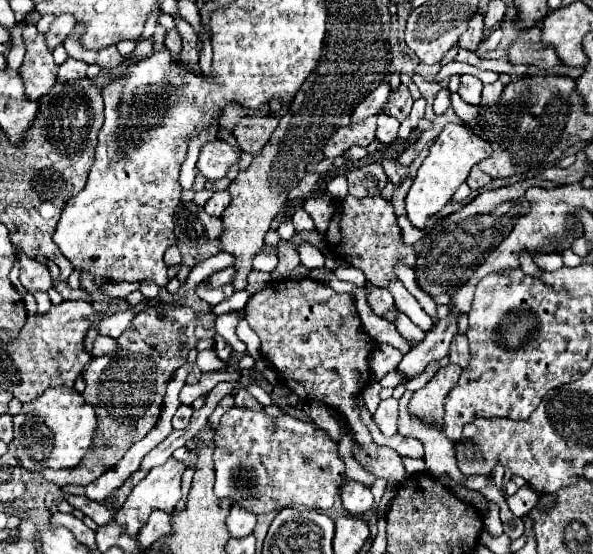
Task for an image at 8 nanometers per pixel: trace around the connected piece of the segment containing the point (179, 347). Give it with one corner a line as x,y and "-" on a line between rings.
189,306
147,308
139,312
131,320
131,326
117,338
119,350
115,354
99,356
89,362
89,366
83,370
83,378
87,384
83,396
87,402
93,402
99,418
99,428
93,436
95,442
91,444
79,466
63,470
41,470
41,476
47,482
53,482
57,486
87,486
103,472
113,468
129,450
129,446
141,440
157,424
167,382
171,380
173,372
181,364
185,364
189,350
197,344
195,324
197,312

